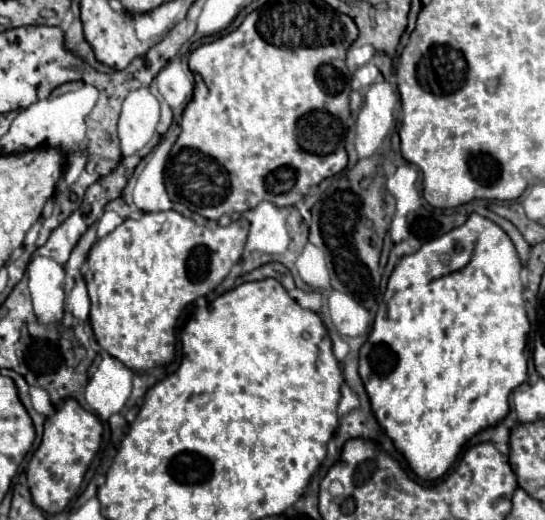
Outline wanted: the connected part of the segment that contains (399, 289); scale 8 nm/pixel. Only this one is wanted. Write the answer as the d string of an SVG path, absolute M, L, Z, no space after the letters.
M471 213L469 219L461 225L451 229L449 233L425 243L419 251L405 255L393 269L387 291L383 295L383 301L377 309L373 331L367 339L367 343L361 347L361 361L359 361L359 375L363 379L363 385L369 393L373 413L381 427L387 431L387 435L393 439L395 447L403 453L411 469L421 477L421 479L437 479L441 477L457 459L459 451L463 445L473 437L475 433L497 425L507 413L509 413L509 393L519 387L521 383L527 381L527 359L523 355L525 351L525 339L529 331L529 319L525 311L525 301L523 301L523 283L521 283L521 261L517 257L515 245L511 243L509 235L489 221L487 217L481 217L479 213Z

